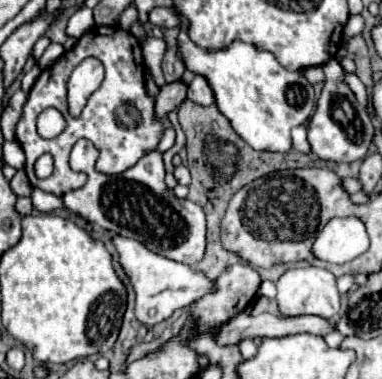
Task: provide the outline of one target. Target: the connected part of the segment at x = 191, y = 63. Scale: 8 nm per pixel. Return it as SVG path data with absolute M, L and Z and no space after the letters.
M181 29L177 43L185 67L207 77L219 111L249 147L279 153L291 149L291 127L305 125L315 111L315 91L303 75L287 71L271 51L257 49L249 43L235 41L225 51L205 51L189 39L185 29Z

